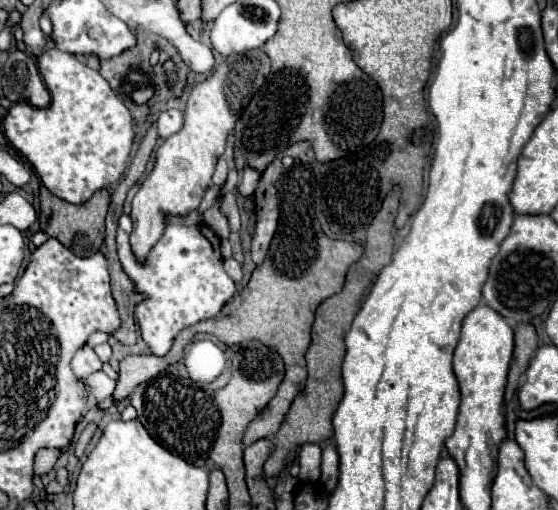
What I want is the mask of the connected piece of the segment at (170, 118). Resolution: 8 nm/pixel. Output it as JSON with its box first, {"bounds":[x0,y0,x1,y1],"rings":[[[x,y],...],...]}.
{"bounds":[156,110,182,138],"rings":[[[166,110],[166,112],[162,112],[160,116],[158,116],[158,122],[156,122],[156,126],[158,126],[158,136],[160,138],[170,138],[172,134],[176,134],[180,128],[182,128],[182,112],[180,110]]]}

